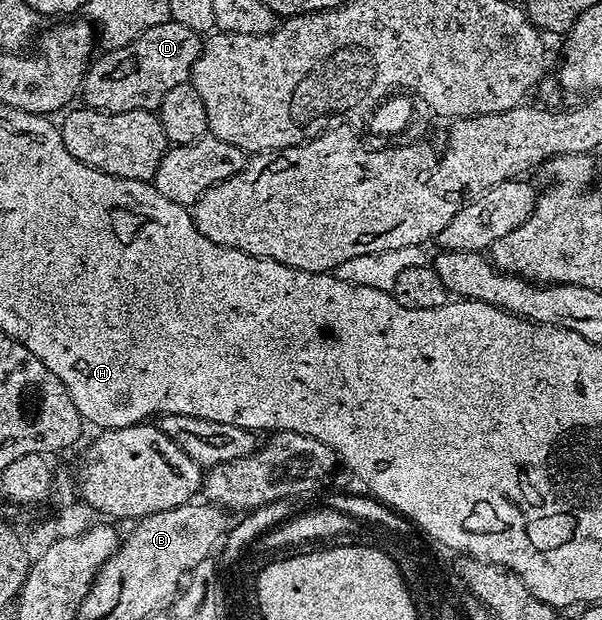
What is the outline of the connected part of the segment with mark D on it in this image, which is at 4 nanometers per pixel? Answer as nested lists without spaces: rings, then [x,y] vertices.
[[[174,21],[145,29],[133,41],[104,50],[104,55],[100,54],[87,68],[81,88],[82,106],[105,113],[158,112],[165,93],[190,80],[200,46],[200,32]]]

